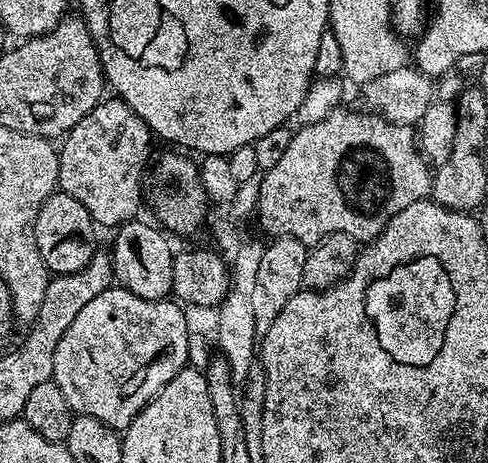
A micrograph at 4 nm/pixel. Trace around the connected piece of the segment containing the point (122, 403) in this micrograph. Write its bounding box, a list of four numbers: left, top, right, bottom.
[53,287,190,431]

